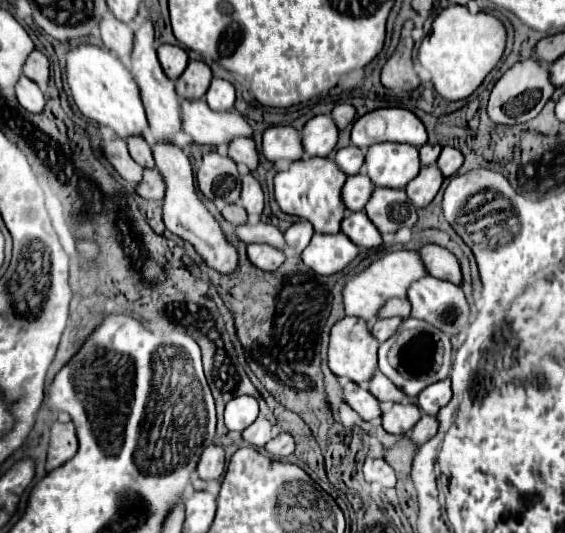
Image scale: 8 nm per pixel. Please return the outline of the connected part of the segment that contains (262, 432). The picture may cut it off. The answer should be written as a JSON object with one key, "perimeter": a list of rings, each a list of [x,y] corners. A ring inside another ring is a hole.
{"perimeter":[[[257,417],[257,421],[243,431],[243,439],[255,449],[263,449],[267,441],[271,441],[271,429],[273,425],[265,417]]]}

